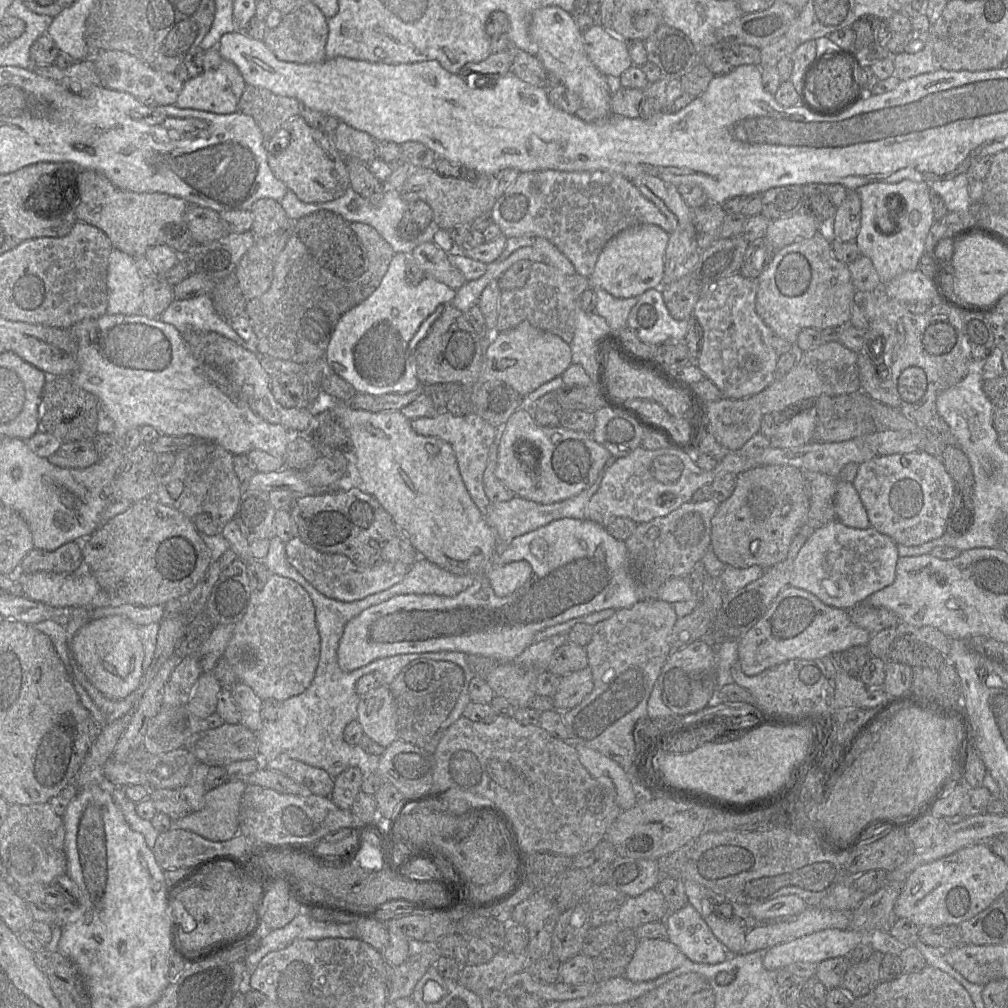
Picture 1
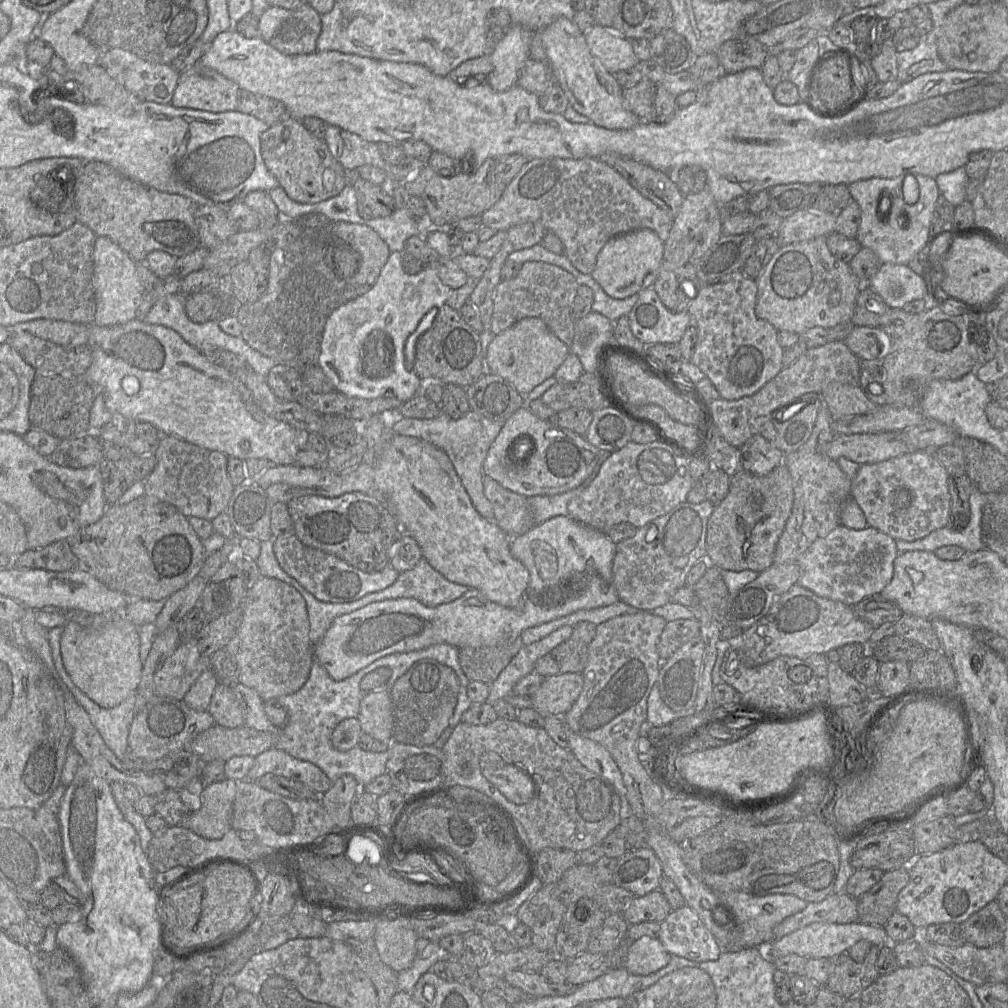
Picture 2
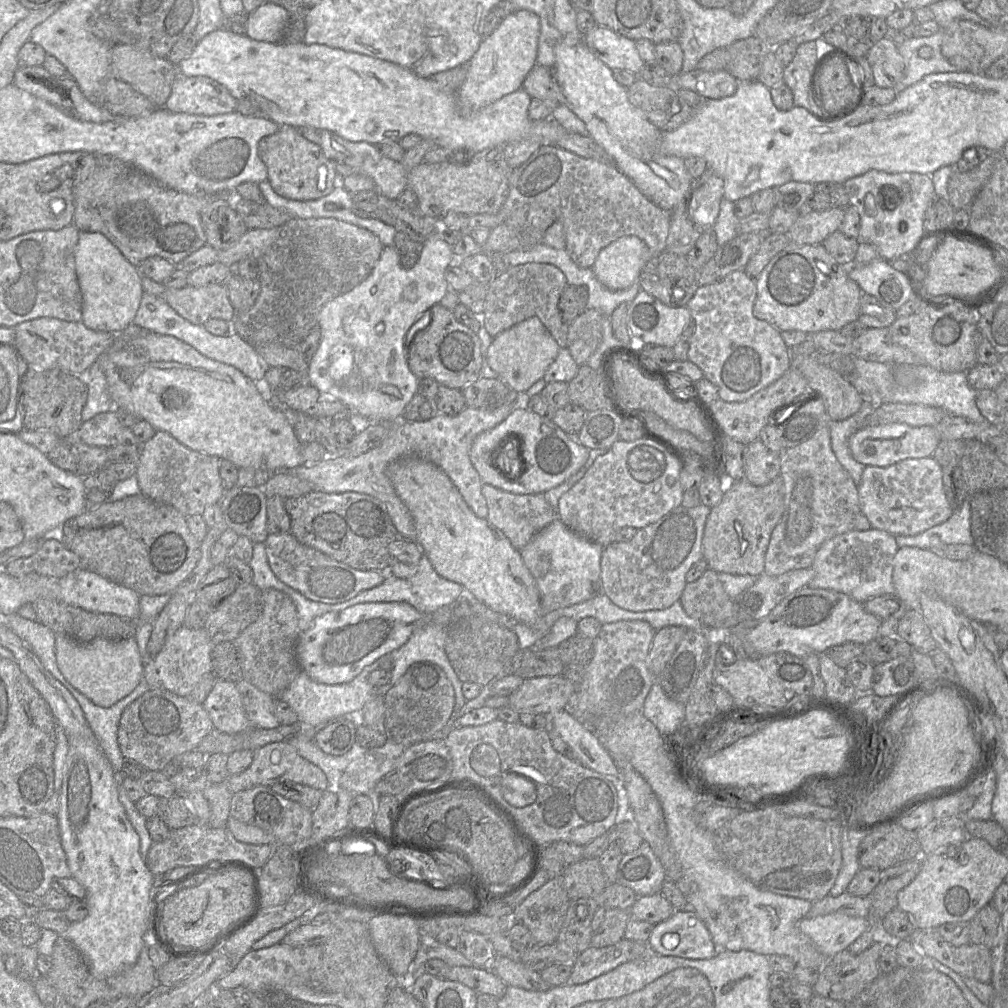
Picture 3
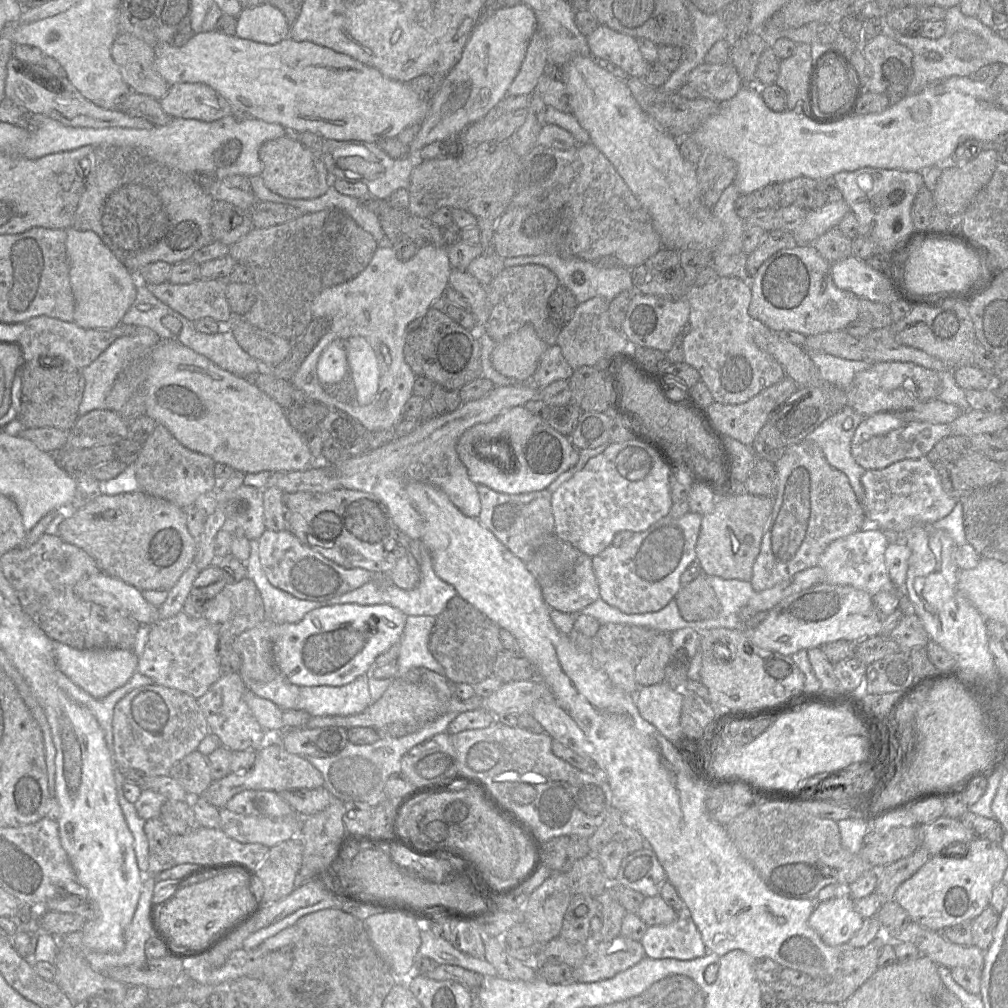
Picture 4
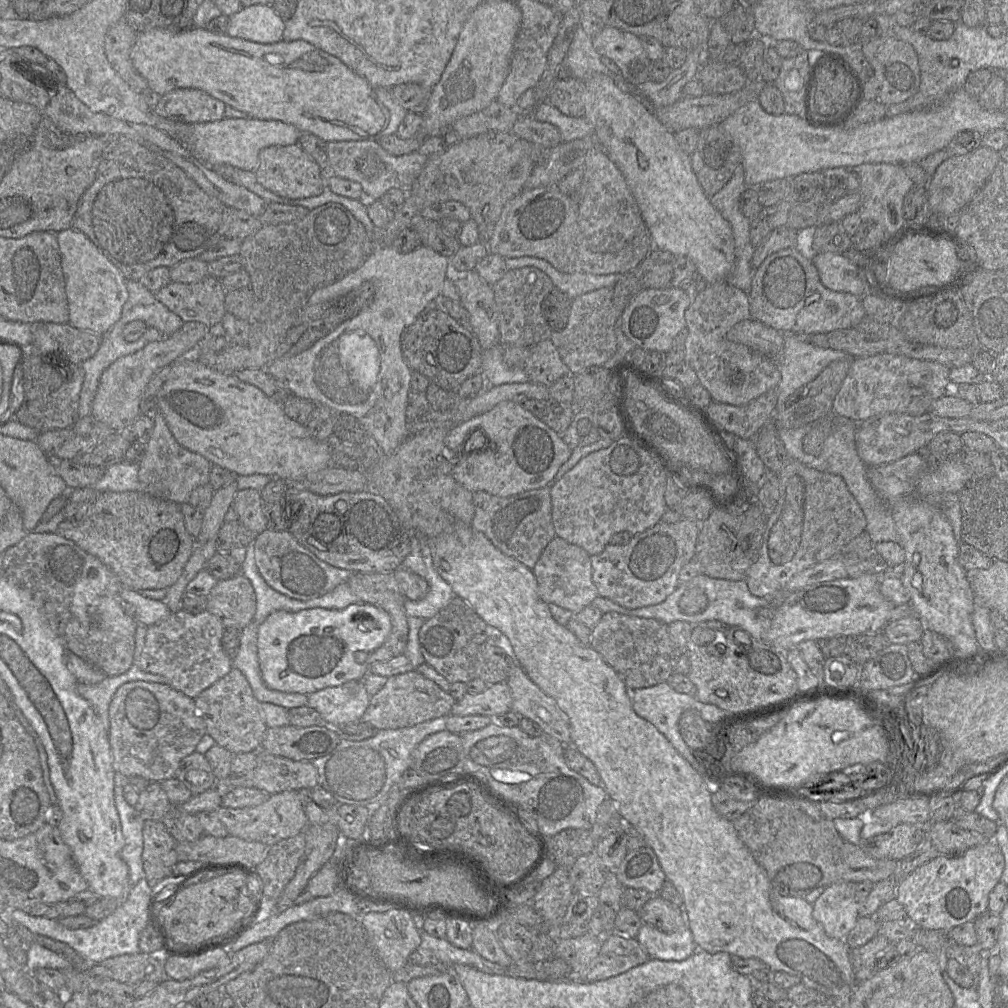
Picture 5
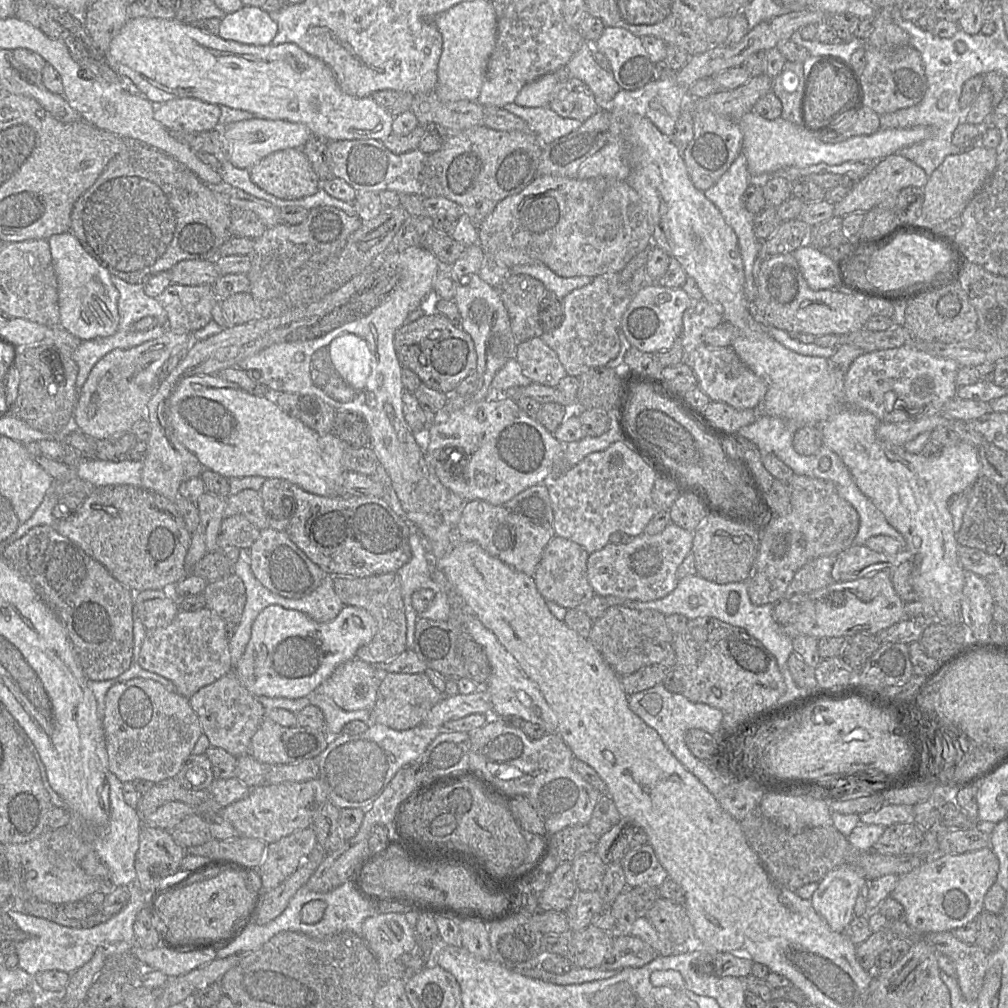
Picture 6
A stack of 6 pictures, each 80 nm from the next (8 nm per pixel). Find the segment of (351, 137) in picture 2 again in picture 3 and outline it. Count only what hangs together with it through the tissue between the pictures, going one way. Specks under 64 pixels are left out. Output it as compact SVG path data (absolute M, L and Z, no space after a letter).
M321 131L320 147L328 160L330 160L338 175L348 177L354 174L369 176L375 183L375 189L388 199L395 200L407 188L409 171L400 162L383 156L376 145L367 142L351 142L340 136Z

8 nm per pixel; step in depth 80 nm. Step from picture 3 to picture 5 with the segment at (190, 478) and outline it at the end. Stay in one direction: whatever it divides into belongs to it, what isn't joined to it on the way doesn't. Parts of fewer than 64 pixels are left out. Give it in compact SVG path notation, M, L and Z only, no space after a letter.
M157 408L151 417L154 421L154 430L146 443L145 455L139 462L138 479L141 489L177 504L188 503L190 493L194 488L208 484L213 464L202 455L184 448L177 442L163 414Z

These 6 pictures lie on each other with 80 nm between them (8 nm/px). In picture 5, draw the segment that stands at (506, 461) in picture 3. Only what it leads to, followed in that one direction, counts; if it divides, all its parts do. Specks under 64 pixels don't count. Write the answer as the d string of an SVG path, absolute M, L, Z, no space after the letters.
M512 401L500 402L490 411L452 427L445 438L445 446L453 451L457 459L451 471L456 481L473 493L485 491L502 498L551 486L560 466L569 459L572 449L558 433L524 409L521 403Z

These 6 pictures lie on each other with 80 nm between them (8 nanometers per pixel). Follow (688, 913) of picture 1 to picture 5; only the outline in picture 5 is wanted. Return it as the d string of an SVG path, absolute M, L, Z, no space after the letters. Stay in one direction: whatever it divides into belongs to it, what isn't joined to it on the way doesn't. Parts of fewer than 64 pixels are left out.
M643 923L636 940L649 958L664 961L683 961L698 949L690 929L665 933L656 927Z

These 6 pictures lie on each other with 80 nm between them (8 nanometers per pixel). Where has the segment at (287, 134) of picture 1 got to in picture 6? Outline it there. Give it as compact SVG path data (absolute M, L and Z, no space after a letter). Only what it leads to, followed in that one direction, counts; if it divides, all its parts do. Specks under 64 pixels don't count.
M302 149L274 152L254 165L250 179L265 192L284 200L314 195L321 182Z

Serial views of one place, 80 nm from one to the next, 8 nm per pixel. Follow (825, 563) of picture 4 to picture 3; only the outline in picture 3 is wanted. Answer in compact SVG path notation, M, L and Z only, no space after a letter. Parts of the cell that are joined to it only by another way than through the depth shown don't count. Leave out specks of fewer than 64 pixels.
M871 528L869 530L866 531L858 531L858 530L850 530L846 533L837 535L827 541L825 541L820 548L818 549L818 551L816 552L813 564L812 564L812 568L815 572L813 579L810 581L810 583L807 585L811 588L822 588L822 589L831 589L831 590L835 590L841 593L844 593L848 596L850 596L851 598L853 598L854 600L864 603L865 601L876 597L876 596L880 596L880 595L895 595L895 589L894 589L894 585L892 582L892 573L893 573L893 558L898 550L898 545L896 543L895 540L895 536L887 533L885 531L882 530L878 530L875 528Z

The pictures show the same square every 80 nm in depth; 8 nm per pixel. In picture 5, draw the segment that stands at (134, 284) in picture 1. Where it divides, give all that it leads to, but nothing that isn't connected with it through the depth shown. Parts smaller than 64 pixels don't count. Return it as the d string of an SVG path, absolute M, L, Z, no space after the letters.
M74 228L56 233L69 308L69 324L103 335L120 319L128 299L125 277L82 232Z

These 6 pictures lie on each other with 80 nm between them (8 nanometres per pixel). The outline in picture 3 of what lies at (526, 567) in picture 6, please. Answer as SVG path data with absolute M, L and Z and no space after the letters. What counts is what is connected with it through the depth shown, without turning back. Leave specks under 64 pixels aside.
M484 483L481 491L488 507L486 520L502 531L517 550L527 545L538 532L558 519L557 512L546 501L544 493L513 494Z

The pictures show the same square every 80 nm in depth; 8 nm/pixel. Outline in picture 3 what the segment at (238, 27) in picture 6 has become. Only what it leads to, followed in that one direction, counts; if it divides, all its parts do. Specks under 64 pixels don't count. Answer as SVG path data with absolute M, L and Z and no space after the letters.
M267 2L249 14L246 36L256 41L281 42L289 16L282 6Z

